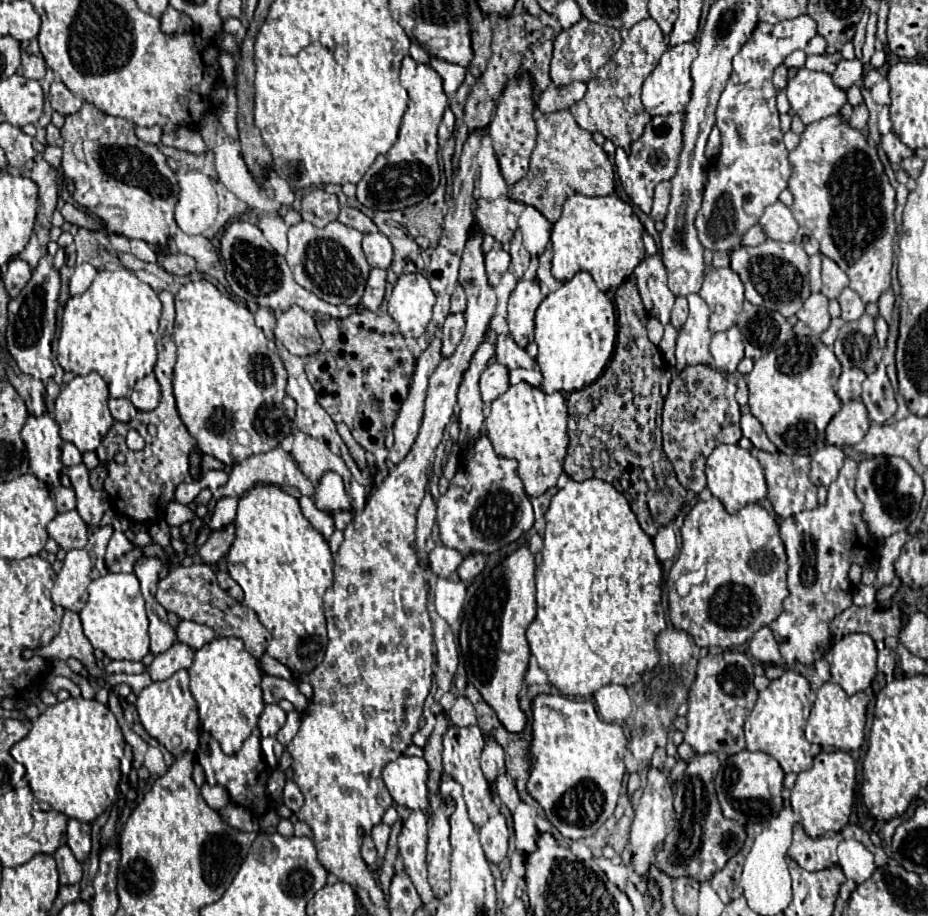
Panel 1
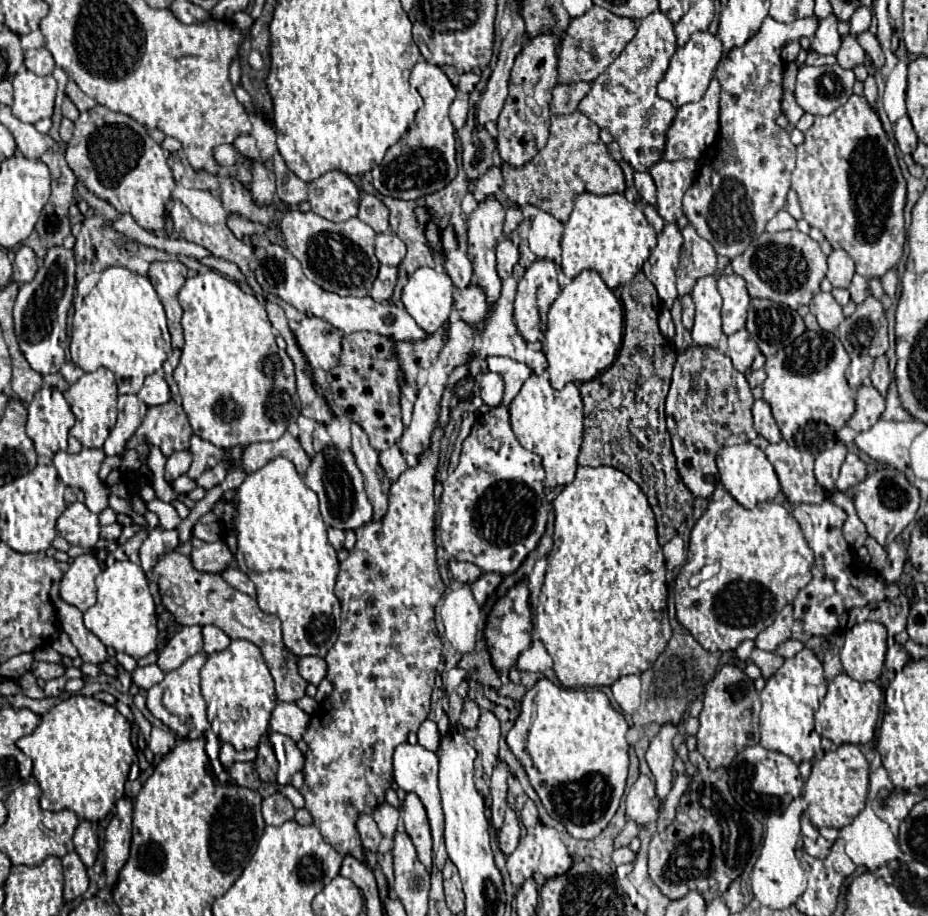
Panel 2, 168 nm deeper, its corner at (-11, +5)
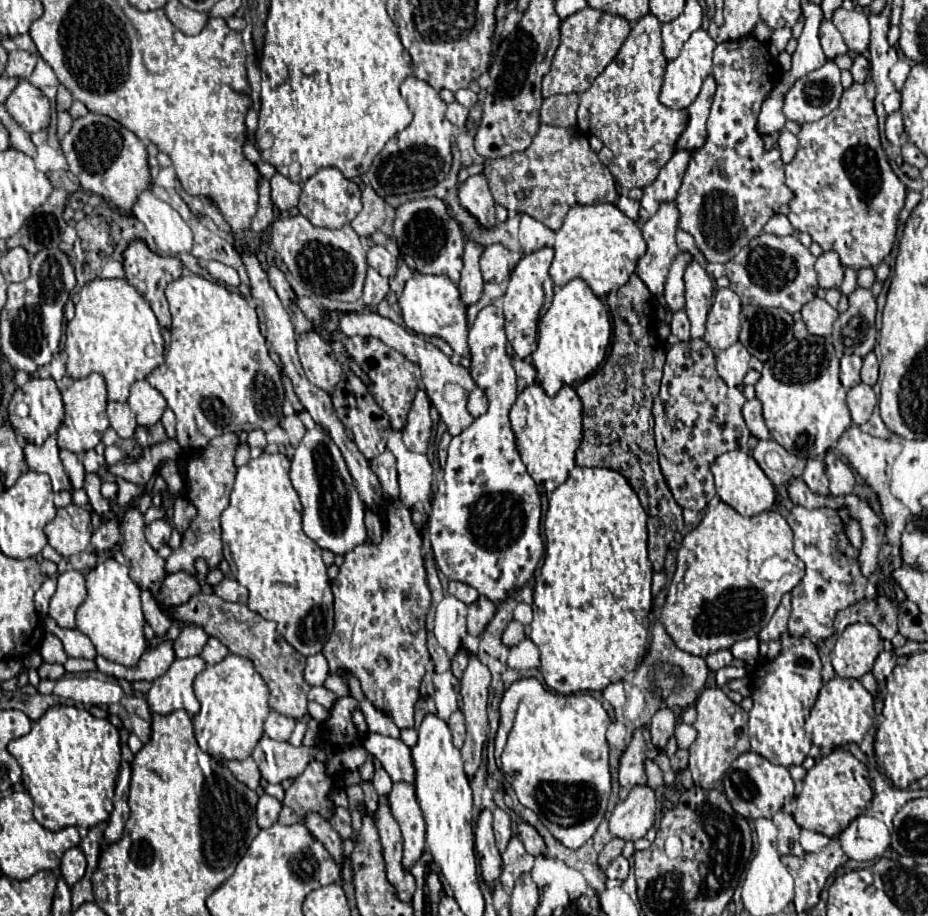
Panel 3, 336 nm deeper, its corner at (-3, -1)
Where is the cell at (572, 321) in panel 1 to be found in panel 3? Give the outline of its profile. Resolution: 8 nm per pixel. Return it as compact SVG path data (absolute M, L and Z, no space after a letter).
M573 279L563 287L555 287L555 297L539 325L537 349L531 363L537 369L537 383L553 397L563 385L573 385L595 373L605 359L611 341L611 319L607 307L593 295L583 279Z

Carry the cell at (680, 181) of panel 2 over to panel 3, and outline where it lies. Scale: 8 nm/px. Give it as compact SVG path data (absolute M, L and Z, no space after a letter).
M677 151L669 159L669 163L659 171L657 179L643 187L643 199L641 199L641 211L639 211L639 225L643 225L655 211L661 207L661 203L671 203L677 197L677 191L681 187L687 163L691 153L689 151Z

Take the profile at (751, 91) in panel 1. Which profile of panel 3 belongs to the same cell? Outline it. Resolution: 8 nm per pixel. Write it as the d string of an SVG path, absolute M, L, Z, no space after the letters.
M755 35L717 45L713 53L713 77L717 83L717 93L707 119L707 141L699 151L693 153L675 203L681 215L679 227L693 235L695 245L705 255L705 259L713 263L727 263L751 239L763 233L763 225L771 219L771 215L779 211L781 205L791 201L793 193L785 185L783 161L779 151L775 147L765 149L763 135L757 131L759 107L771 93L771 87L775 87L775 75L767 45Z

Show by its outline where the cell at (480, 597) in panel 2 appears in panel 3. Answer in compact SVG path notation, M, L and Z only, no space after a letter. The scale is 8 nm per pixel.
M483 595L475 603L471 603L469 605L469 613L467 613L469 633L481 635L481 631L485 629L485 625L493 617L493 613L495 613L495 603L491 603L491 599L487 599Z

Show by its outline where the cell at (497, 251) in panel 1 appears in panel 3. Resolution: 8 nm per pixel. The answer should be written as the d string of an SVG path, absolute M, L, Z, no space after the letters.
M489 245L481 255L481 273L487 283L503 283L509 277L509 251L503 245Z

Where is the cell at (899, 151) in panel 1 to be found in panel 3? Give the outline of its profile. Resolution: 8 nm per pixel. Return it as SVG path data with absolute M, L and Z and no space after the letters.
M895 111L887 117L887 123L885 123L885 135L889 139L891 145L895 147L903 147L903 143L907 143L907 133L903 129L903 119L901 119L901 113Z

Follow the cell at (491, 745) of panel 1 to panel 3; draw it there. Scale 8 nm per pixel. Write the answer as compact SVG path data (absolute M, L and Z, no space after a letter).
M483 809L479 819L477 819L475 851L481 857L481 875L493 889L497 879L499 879L499 873L501 873L501 855L499 855L499 851L495 847L491 809Z

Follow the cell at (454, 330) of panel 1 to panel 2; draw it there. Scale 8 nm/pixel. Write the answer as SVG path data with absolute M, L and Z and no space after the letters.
M469 283L465 289L459 289L455 309L463 321L481 321L487 313L487 299L483 289L477 283Z

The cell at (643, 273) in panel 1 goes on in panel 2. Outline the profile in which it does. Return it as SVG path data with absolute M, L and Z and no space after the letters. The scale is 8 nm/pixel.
M667 223L657 235L657 247L651 251L649 259L643 265L643 273L655 285L667 309L671 309L673 301L677 299L675 269L679 265L681 245L683 245L681 229L677 227L677 223Z

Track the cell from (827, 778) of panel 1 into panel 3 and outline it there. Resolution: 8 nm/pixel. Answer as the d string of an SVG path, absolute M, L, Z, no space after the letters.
M835 749L807 771L801 795L795 799L793 817L795 823L803 829L811 829L827 837L837 837L859 813L865 811L871 797L873 791L869 785L867 767L859 763L847 749Z

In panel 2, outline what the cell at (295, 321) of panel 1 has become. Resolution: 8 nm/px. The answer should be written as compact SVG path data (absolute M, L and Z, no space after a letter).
M307 315L295 331L299 349L305 353L313 369L329 371L339 365L341 355L341 331L329 321Z

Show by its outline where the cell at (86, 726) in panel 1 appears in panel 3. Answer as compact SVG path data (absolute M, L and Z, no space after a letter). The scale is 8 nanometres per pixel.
M55 705L39 721L33 723L31 731L9 743L9 753L17 759L23 769L23 785L33 797L33 815L38 823L49 831L59 831L63 827L85 827L91 829L97 823L109 819L113 811L113 791L121 767L121 747L119 731L109 719L97 719L85 709L73 705Z

